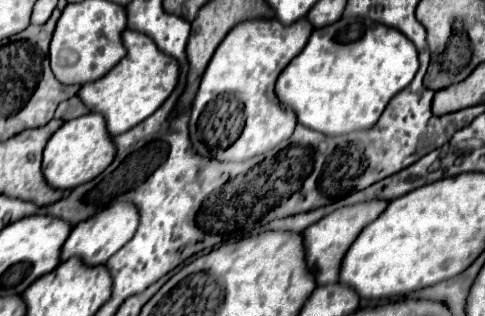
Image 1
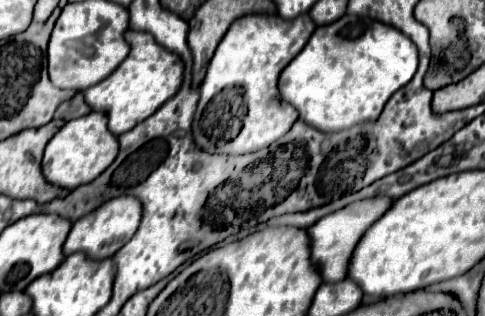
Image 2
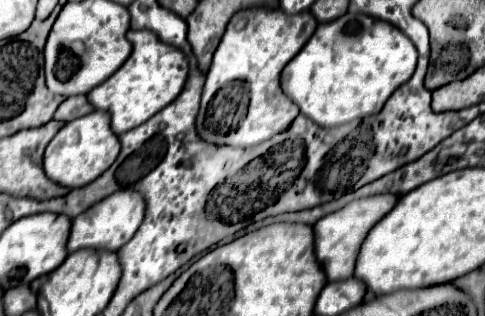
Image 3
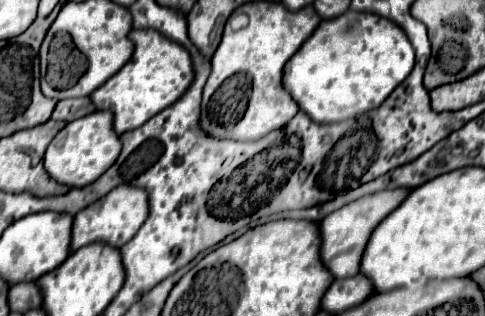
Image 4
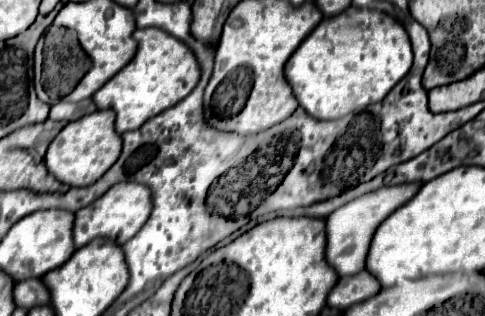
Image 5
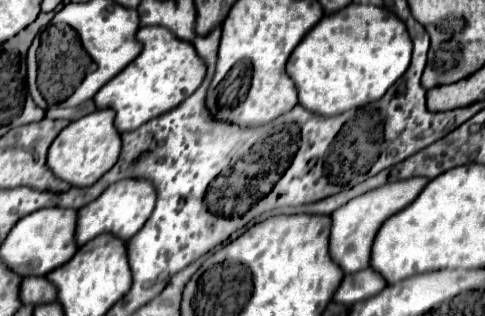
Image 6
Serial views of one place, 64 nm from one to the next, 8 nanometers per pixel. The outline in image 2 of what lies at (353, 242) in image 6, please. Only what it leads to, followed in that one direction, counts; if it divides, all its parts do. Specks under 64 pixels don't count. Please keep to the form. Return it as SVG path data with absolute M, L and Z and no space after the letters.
M374 196L368 200L352 202L346 208L324 216L312 228L308 228L308 234L312 240L312 264L322 274L324 282L340 282L346 278L352 252L354 252L356 244L360 242L362 234L392 206L392 202L394 200L388 196Z

